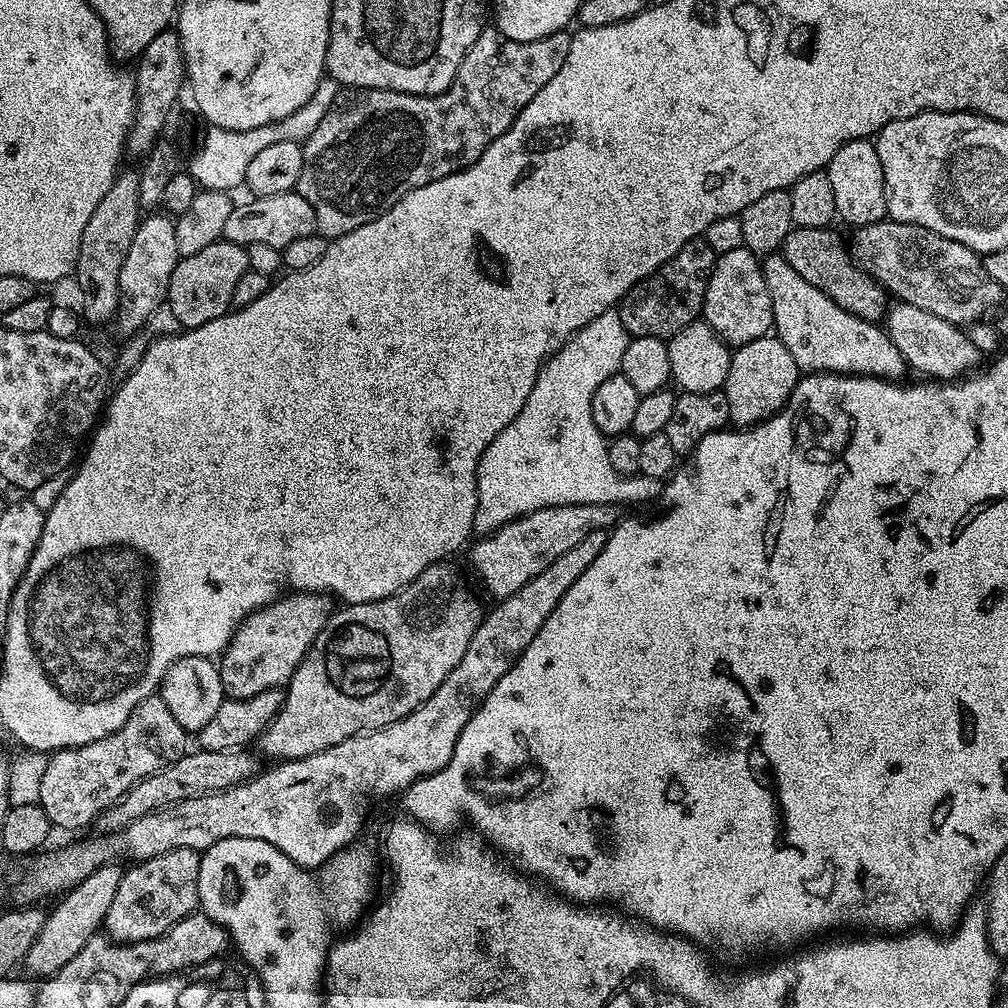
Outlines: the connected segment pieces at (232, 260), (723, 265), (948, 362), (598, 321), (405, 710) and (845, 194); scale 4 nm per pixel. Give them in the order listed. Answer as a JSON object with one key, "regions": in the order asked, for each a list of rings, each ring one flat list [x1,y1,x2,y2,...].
{"regions":[[[223,238,218,239,210,246,198,250,198,254,180,257,174,266,174,274,170,274,166,306,174,310,174,318,178,318,181,329,197,328,206,322,214,322,214,318,223,316,232,308,234,289,242,274,249,270,247,247]],[[742,247,717,255,706,286,702,319,729,346,754,342,754,338,762,338,773,331,770,290,766,290,764,269,756,253]],[[893,303,882,324,890,342,898,346,898,354,902,354,905,365,909,369,917,368,918,371,925,372,928,375,925,377,933,381,951,382,971,373,981,363,982,353,970,342,970,338,961,327,946,322,946,318,929,314,927,310,918,310,918,306]],[[619,311,603,312,602,314,598,314,598,318,594,318,594,322,590,322,577,330,553,356,549,356,541,364,540,373,534,382,534,390,530,390,530,398,526,398,526,406,522,406,522,410,518,410,514,422,510,422,510,426,506,426,506,430,502,430,502,434,498,434,498,438,494,438,494,442,490,442,490,446,486,446,486,450,478,462,478,470,476,471,478,506,474,510,474,522,472,523,472,527,477,533,487,534,496,532,503,524,508,524,512,520,526,515,527,512,542,510,546,506,574,506,575,504,618,504,627,506,627,504,636,504,639,500,655,501,659,497,662,491,661,481,642,475,623,476,622,474,618,474,618,470,614,470,614,466,610,466,608,440,600,433,598,426,594,426,594,418,592,417,594,390,598,390,598,386,602,386,602,382,606,382,606,378,619,373,622,366,622,354,626,354,626,346,629,339,626,326,622,326,622,318]],[[448,562,431,564,426,570,422,570,422,574,418,574,418,578,414,578,414,582,410,582,390,598,382,598,365,604,350,604,341,609,341,612,333,611,329,615,326,626,322,626,318,638,314,638,314,642,302,658,298,670,288,681,282,710,278,710,276,717,268,723,266,730,260,735,258,747,260,747,259,755,261,757,263,757,262,755,269,756,272,762,301,760,310,754,330,750,330,746,338,746,338,742,346,742,346,738,358,736,362,732,372,732,382,726,390,726,390,722,398,722,402,718,406,718,406,714,410,714,415,708,422,706,422,702,426,702,426,698,430,698,430,694,434,694,434,690,438,690,438,686,442,686,442,682,446,682,450,670,454,670,454,666,458,666,458,662,462,662,462,654,466,654,466,646,470,646,470,638,474,638,474,630,478,630,480,621,486,615,485,609,480,609,479,602,464,589,459,574,448,565]],[[871,139,846,142,828,163,830,187,834,189,834,206,837,217,856,228,873,224,888,216,886,186,882,174,882,162,878,162,878,150]]]}

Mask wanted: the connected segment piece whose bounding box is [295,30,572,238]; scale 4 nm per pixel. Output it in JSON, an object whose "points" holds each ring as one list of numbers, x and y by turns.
{"points":[[485,30,474,42,474,46,470,46,466,58,462,58,462,66,458,66,458,74,454,78,454,82,442,94,411,96,405,92,391,92,381,88,349,88,341,91,335,102,332,103,332,108,326,114,326,118,322,118,322,122,318,122,318,130,314,130,314,134,310,134,310,138,303,141,302,144,304,161,295,191,300,192,302,198,306,198,306,202,310,202,310,206,314,206,316,232,321,236,335,238,350,230,358,230,358,226,362,226,386,210,390,210,390,206,397,204,410,189,421,188,430,182,438,182,438,178,446,178,450,174,461,172,462,169,476,164,478,158,482,158,486,146,490,146,503,132,508,131,508,127,515,122,516,115,526,106,526,102,530,102,530,98,534,98,534,94,538,94,538,90,542,90,542,86,546,86,546,82,550,82,550,78,554,78,554,74,558,74,562,62,566,62,566,50,570,50,571,41,571,35,567,31,555,32,546,38,538,38,534,42,514,42,503,36,501,32]]}

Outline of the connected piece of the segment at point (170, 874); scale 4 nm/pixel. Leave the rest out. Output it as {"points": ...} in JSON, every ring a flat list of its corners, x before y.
{"points":[[179,848,176,852,167,852,161,856,150,858,147,862,137,863,125,871,122,882,118,882,118,894,114,894,114,902,110,910,106,910,106,918,102,928,118,944,133,944,156,940,170,926,174,926,182,918,197,911,198,898,198,870,200,869,201,853,195,848]]}

